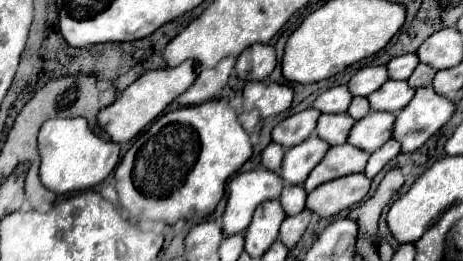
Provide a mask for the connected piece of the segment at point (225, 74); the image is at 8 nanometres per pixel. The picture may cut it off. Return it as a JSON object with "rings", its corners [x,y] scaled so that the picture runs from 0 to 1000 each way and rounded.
{"rings":[[[490,215],[486,230],[477,230],[477,245],[469,245],[469,261],[434,268],[421,322],[382,375],[382,398],[387,406],[421,406],[421,398],[434,398],[434,391],[447,391],[447,383],[473,368],[477,337],[495,307],[495,284],[503,276],[508,230],[512,230],[508,215]]]}

